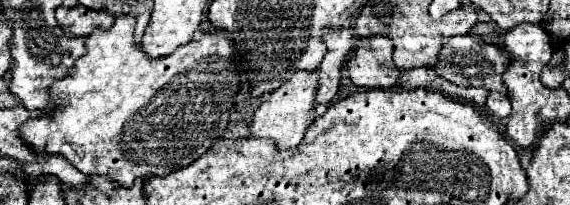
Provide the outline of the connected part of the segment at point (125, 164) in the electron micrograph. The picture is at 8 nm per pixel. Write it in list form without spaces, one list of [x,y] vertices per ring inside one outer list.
[[[117,16],[113,26],[107,28],[107,30],[93,30],[91,36],[87,36],[85,40],[85,46],[87,46],[87,54],[83,54],[75,66],[73,66],[73,72],[69,78],[65,80],[57,80],[53,82],[53,86],[49,88],[51,90],[51,96],[55,98],[57,104],[63,104],[63,108],[57,108],[51,112],[51,118],[39,118],[39,120],[29,120],[21,126],[19,134],[21,138],[25,140],[25,144],[29,144],[33,150],[37,152],[55,152],[55,154],[61,154],[65,156],[79,172],[87,174],[87,176],[95,176],[95,174],[101,174],[101,176],[111,176],[115,182],[119,182],[121,186],[129,188],[133,186],[133,180],[139,178],[139,176],[165,176],[169,172],[175,172],[177,168],[183,168],[187,164],[191,164],[193,160],[197,160],[201,154],[205,154],[207,150],[211,150],[213,142],[217,138],[221,138],[223,130],[227,128],[229,124],[229,114],[231,114],[231,108],[235,104],[235,96],[239,92],[239,74],[235,74],[235,68],[233,68],[233,44],[231,40],[225,36],[225,34],[211,34],[211,32],[203,32],[199,40],[191,40],[183,46],[179,46],[173,54],[169,56],[163,56],[163,58],[149,58],[141,46],[133,40],[133,22],[135,18],[133,16]]]

